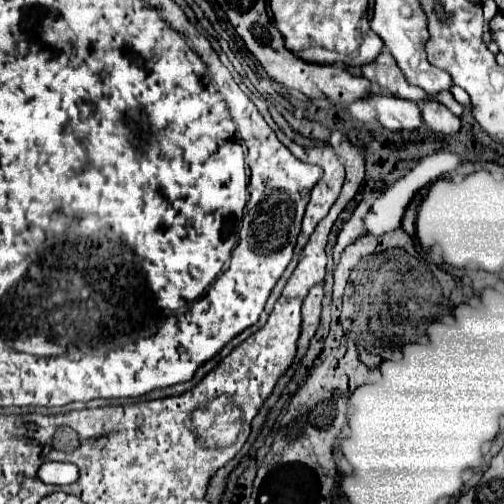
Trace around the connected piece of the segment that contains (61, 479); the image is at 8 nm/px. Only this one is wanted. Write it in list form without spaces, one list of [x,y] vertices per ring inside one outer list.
[[[45,462],[37,476],[45,482],[45,484],[71,484],[79,478],[79,470],[75,464],[67,464],[67,462]]]

